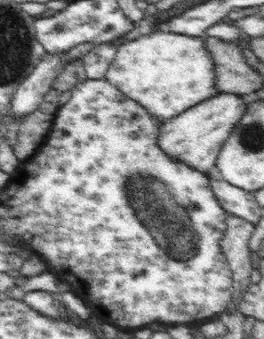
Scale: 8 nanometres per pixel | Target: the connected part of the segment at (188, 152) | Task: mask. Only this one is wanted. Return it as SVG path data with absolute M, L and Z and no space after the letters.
M219 94L203 100L178 114L174 118L168 119L160 125L158 135L158 147L168 155L170 159L184 162L194 171L209 174L215 171L215 162L218 159L220 150L231 135L239 120L245 113L248 96L242 97L238 94Z

